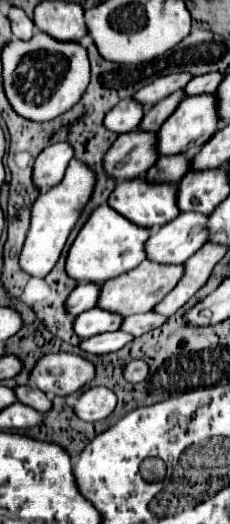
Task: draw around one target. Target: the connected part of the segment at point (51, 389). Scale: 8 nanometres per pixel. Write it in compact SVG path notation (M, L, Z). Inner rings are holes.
M47 353L29 373L29 381L51 395L69 395L91 381L95 375L93 363L73 353Z

